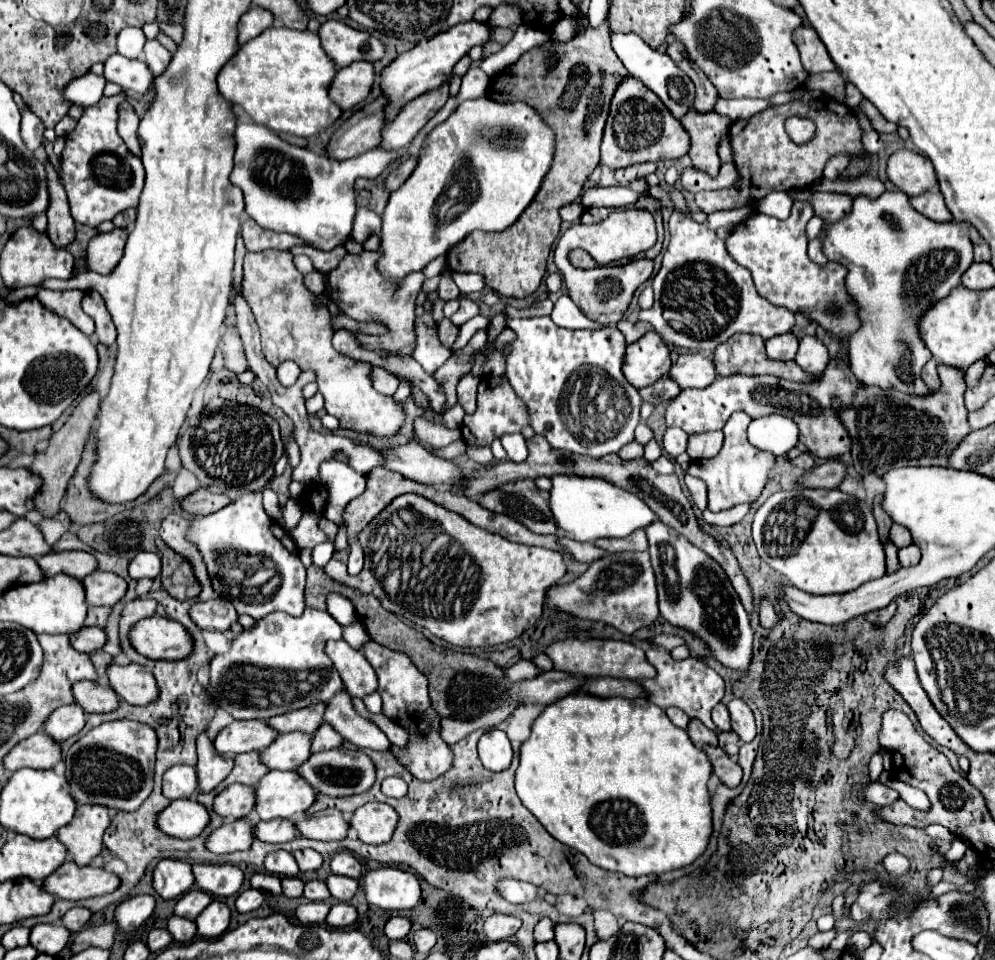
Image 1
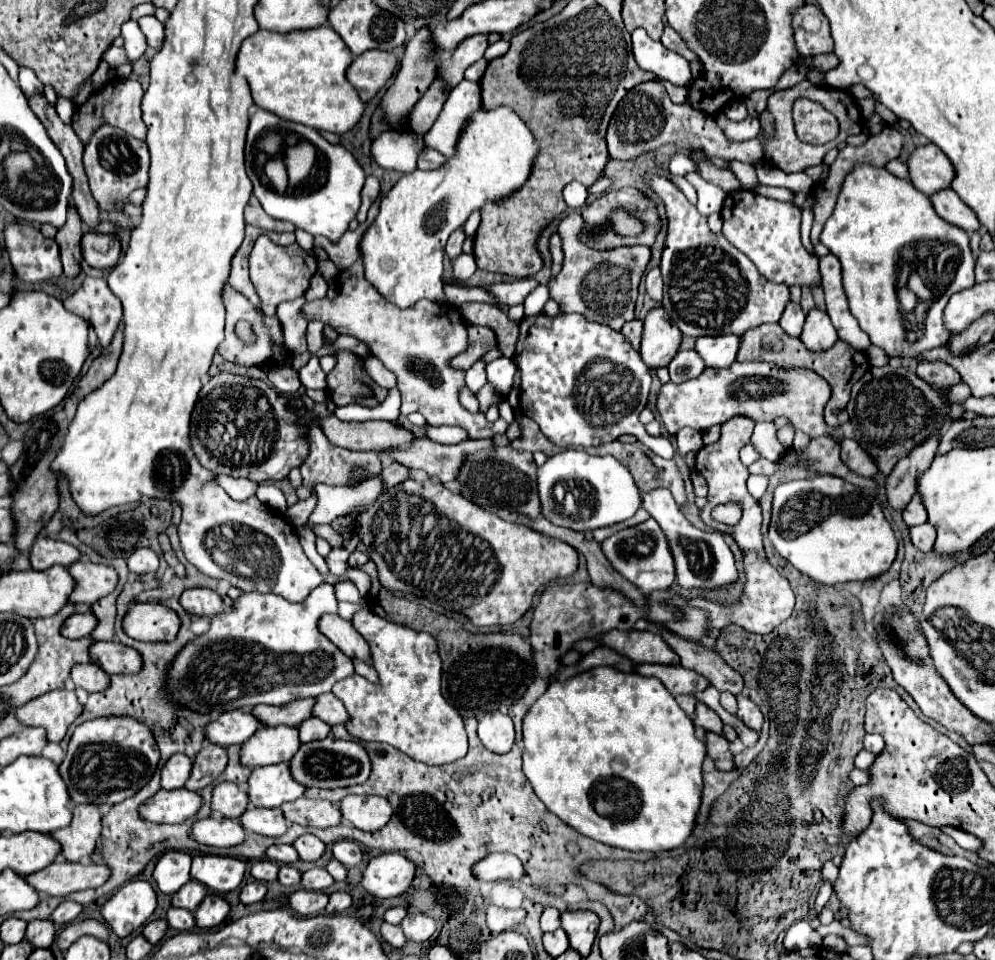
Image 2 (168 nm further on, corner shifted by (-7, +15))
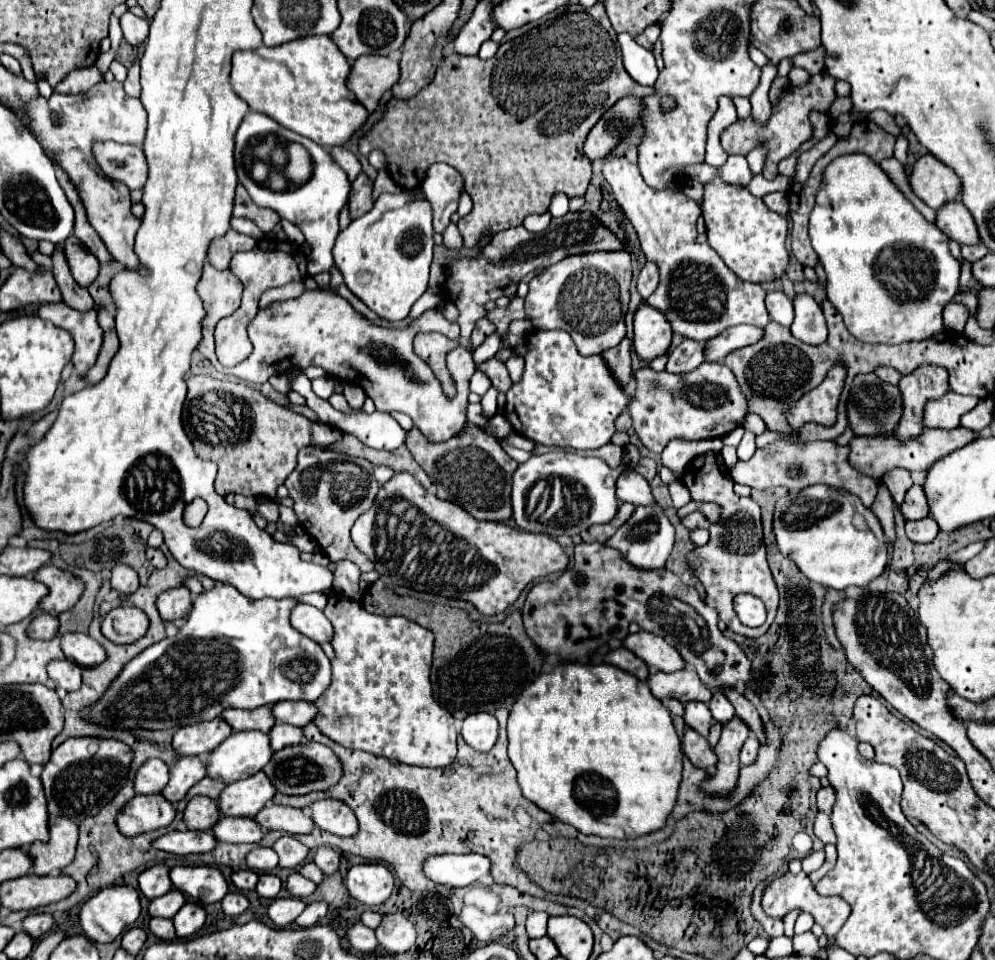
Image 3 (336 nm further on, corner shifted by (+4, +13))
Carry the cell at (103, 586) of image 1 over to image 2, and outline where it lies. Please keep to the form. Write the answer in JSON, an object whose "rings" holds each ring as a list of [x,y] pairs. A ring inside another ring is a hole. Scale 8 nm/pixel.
{"rings":[[[87,559],[75,561],[69,573],[77,579],[75,593],[71,593],[73,603],[95,603],[117,587],[117,571],[103,563],[91,563]]]}

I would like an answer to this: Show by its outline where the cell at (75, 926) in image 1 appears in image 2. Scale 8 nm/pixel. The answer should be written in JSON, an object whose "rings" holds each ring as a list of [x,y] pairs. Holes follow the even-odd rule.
{"rings":[[[63,901],[51,915],[51,919],[57,923],[57,925],[65,925],[65,923],[71,923],[79,913],[83,911],[83,905],[75,903],[75,901]]]}

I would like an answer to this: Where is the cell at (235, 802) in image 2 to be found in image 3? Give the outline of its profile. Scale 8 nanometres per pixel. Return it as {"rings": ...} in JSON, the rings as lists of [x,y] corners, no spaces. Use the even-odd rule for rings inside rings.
{"rings":[[[192,797],[184,809],[184,823],[194,831],[208,831],[220,819],[220,811],[214,799],[208,797]]]}

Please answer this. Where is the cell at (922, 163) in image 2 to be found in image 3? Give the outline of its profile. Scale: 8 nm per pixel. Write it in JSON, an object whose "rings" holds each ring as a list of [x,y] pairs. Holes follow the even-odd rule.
{"rings":[[[930,153],[916,161],[910,175],[912,191],[932,209],[940,209],[946,203],[956,201],[962,191],[960,185],[958,175]]]}

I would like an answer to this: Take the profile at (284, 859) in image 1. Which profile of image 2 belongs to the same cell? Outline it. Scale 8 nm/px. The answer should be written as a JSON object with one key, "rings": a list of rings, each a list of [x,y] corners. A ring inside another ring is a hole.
{"rings":[[[271,845],[267,849],[267,859],[275,861],[279,865],[291,865],[291,863],[299,861],[299,855],[293,845]]]}

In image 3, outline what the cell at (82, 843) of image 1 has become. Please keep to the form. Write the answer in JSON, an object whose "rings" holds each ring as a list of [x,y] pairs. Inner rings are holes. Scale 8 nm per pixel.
{"rings":[[[50,817],[50,841],[32,843],[28,855],[32,857],[34,875],[52,875],[50,871],[62,871],[76,853],[78,825],[68,817]]]}

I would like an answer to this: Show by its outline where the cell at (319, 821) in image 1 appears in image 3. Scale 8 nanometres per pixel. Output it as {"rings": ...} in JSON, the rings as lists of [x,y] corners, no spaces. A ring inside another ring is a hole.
{"rings":[[[268,803],[262,811],[254,815],[254,819],[264,831],[280,829],[290,835],[298,835],[298,833],[310,833],[314,829],[312,819],[308,819],[308,815],[302,809],[282,807],[274,803]]]}

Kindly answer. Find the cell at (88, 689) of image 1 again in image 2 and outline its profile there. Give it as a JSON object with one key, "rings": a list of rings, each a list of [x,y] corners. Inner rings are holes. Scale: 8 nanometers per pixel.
{"rings":[[[85,663],[85,665],[75,665],[71,669],[71,679],[77,687],[83,687],[89,693],[97,693],[97,691],[105,691],[111,683],[109,675],[99,669],[99,665],[95,663]]]}

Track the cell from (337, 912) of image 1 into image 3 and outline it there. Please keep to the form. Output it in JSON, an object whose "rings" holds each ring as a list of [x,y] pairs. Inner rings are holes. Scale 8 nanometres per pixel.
{"rings":[[[316,901],[316,903],[310,903],[300,915],[298,915],[298,919],[294,921],[298,927],[312,927],[312,925],[316,925],[324,915],[326,915],[326,911],[328,911],[328,903],[324,903],[324,901]]]}

